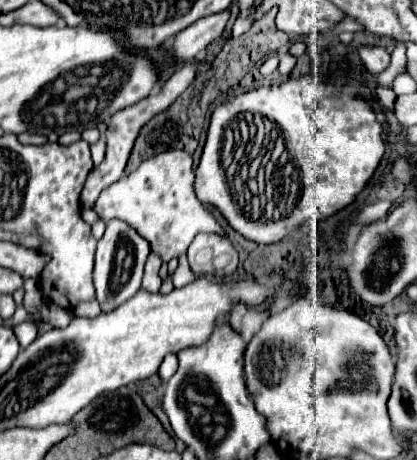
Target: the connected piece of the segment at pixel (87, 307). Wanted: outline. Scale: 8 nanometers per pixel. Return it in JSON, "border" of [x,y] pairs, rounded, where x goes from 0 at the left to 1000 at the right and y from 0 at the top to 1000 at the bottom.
{"border":[[[230,652],[201,657],[187,670],[177,670],[177,687],[201,687],[201,691],[230,691],[240,683],[240,665],[230,661]]]}

